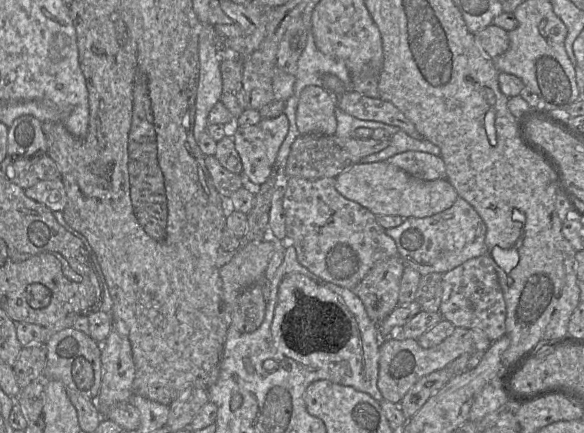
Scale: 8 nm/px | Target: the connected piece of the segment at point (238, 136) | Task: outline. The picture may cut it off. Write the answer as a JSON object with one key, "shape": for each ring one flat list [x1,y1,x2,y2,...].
{"shape":[[285,114,272,119,262,119,259,123,251,126,230,126,228,137,234,140,235,148,243,165,243,174,246,185,258,188,270,178,274,172,274,164,279,149,287,136,289,121]]}

